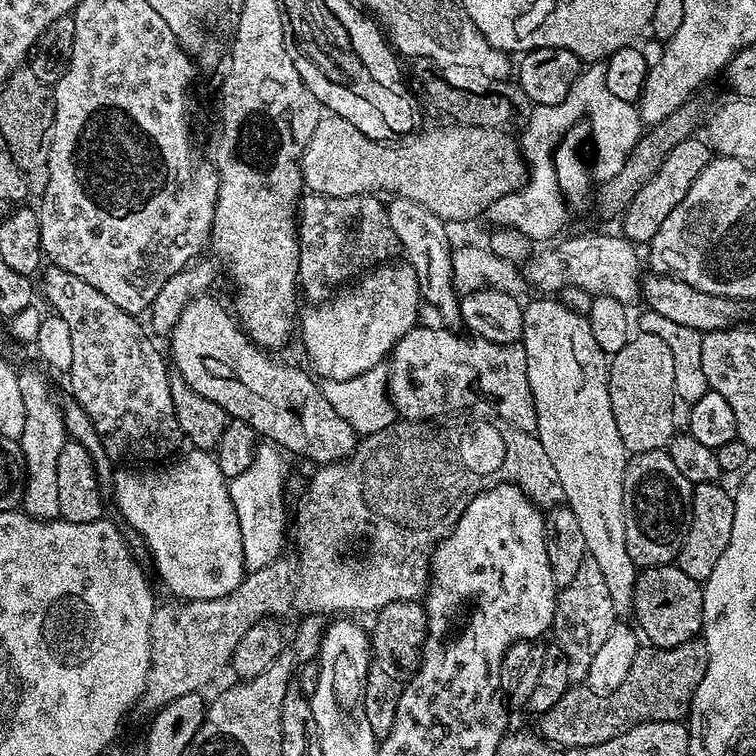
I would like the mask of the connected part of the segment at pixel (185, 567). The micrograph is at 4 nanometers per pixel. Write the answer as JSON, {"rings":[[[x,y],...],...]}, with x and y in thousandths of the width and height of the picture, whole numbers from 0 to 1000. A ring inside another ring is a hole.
{"rings":[[[249,595],[249,599],[234,611],[233,619],[208,618],[208,624],[196,624],[201,622],[161,622],[155,623],[147,643],[153,649],[153,667],[159,671],[159,677],[164,681],[165,688],[180,701],[181,706],[190,713],[190,720],[196,724],[196,730],[201,734],[201,741],[206,745],[206,754],[212,759],[213,767],[218,775],[229,783],[229,790],[237,791],[239,795],[246,794],[276,794],[278,791],[294,791],[299,786],[304,786],[311,778],[321,770],[325,753],[323,749],[323,734],[320,733],[320,701],[315,690],[315,680],[310,675],[310,664],[304,659],[304,648],[302,647],[302,635],[294,627],[294,622],[288,616],[284,602],[275,595]]]}

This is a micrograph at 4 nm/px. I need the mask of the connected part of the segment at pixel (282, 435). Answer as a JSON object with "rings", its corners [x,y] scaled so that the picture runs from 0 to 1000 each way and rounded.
{"rings":[[[266,389],[255,394],[241,410],[225,440],[225,476],[230,487],[233,480],[231,491],[243,501],[246,511],[251,511],[257,521],[267,521],[267,526],[288,532],[288,537],[299,542],[302,552],[325,558],[336,567],[340,578],[358,585],[377,599],[403,603],[405,607],[414,608],[414,615],[418,616],[459,608],[471,594],[474,574],[463,563],[463,558],[458,558],[458,553],[452,553],[452,548],[447,548],[447,542],[442,542],[437,532],[431,532],[427,512],[406,491],[402,493],[386,481],[369,481],[368,478],[358,476],[354,472],[358,470],[351,462],[339,459],[324,444],[323,435],[315,431],[308,414],[303,409],[300,413],[283,393],[275,390],[280,389]]]}

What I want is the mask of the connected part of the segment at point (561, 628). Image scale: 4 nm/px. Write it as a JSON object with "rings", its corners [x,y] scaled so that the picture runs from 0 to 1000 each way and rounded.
{"rings":[[[780,738],[772,739],[770,749],[765,749],[765,759],[754,770],[754,775],[739,779],[728,832],[728,841],[735,845],[731,847],[734,856],[739,857],[749,870],[753,901],[776,901],[786,865],[791,865],[796,849],[802,849],[802,839],[807,839],[816,823],[817,812],[807,796],[807,780],[802,775],[796,754],[791,754],[791,743]]]}

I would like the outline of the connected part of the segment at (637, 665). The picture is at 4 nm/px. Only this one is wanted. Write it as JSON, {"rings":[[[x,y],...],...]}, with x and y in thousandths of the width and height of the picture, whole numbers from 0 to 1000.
{"rings":[[[922,844],[913,849],[902,849],[902,854],[890,857],[864,857],[861,854],[843,856],[839,865],[839,881],[833,881],[823,907],[811,915],[784,915],[776,907],[757,907],[743,923],[738,923],[734,934],[728,934],[712,950],[713,972],[718,974],[726,984],[735,985],[742,992],[753,989],[774,989],[796,981],[807,981],[817,971],[833,966],[854,955],[892,955],[903,954],[915,937],[918,913],[923,913],[923,902],[929,902],[929,892],[934,892],[937,880],[937,861],[930,845]]]}

